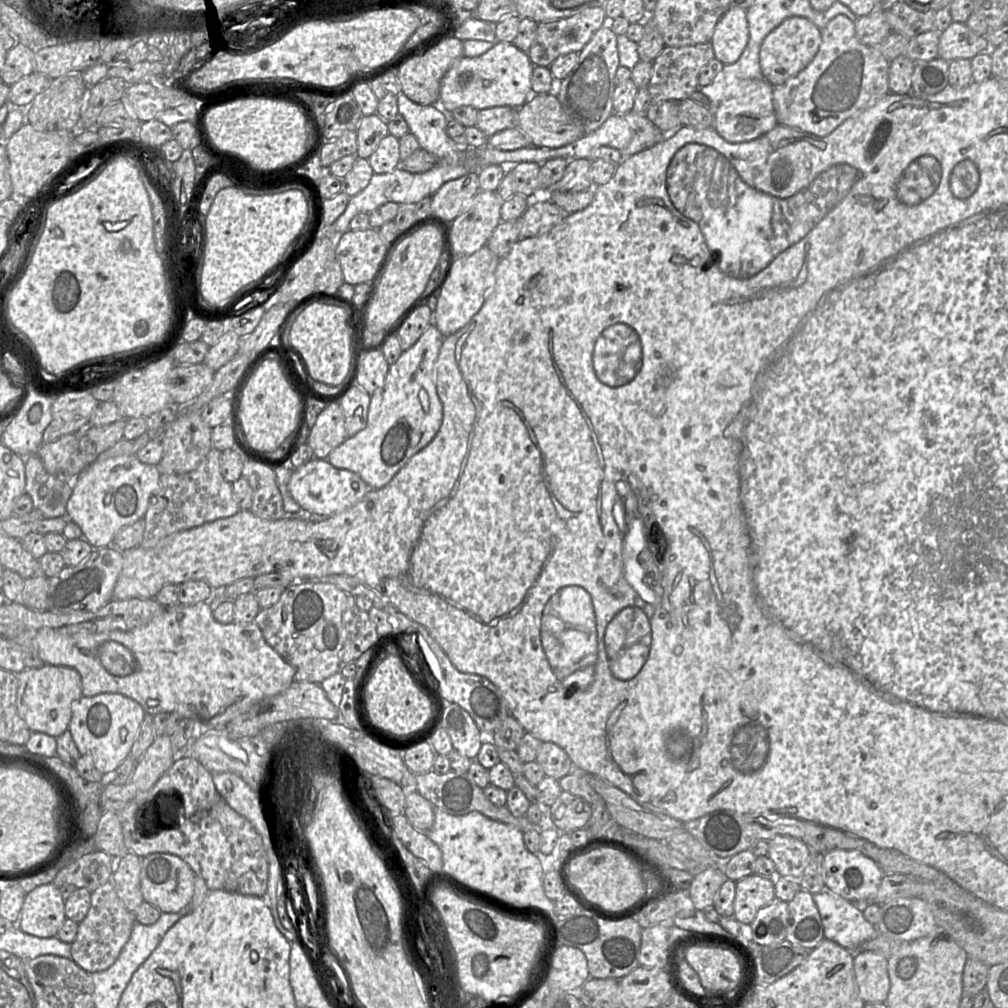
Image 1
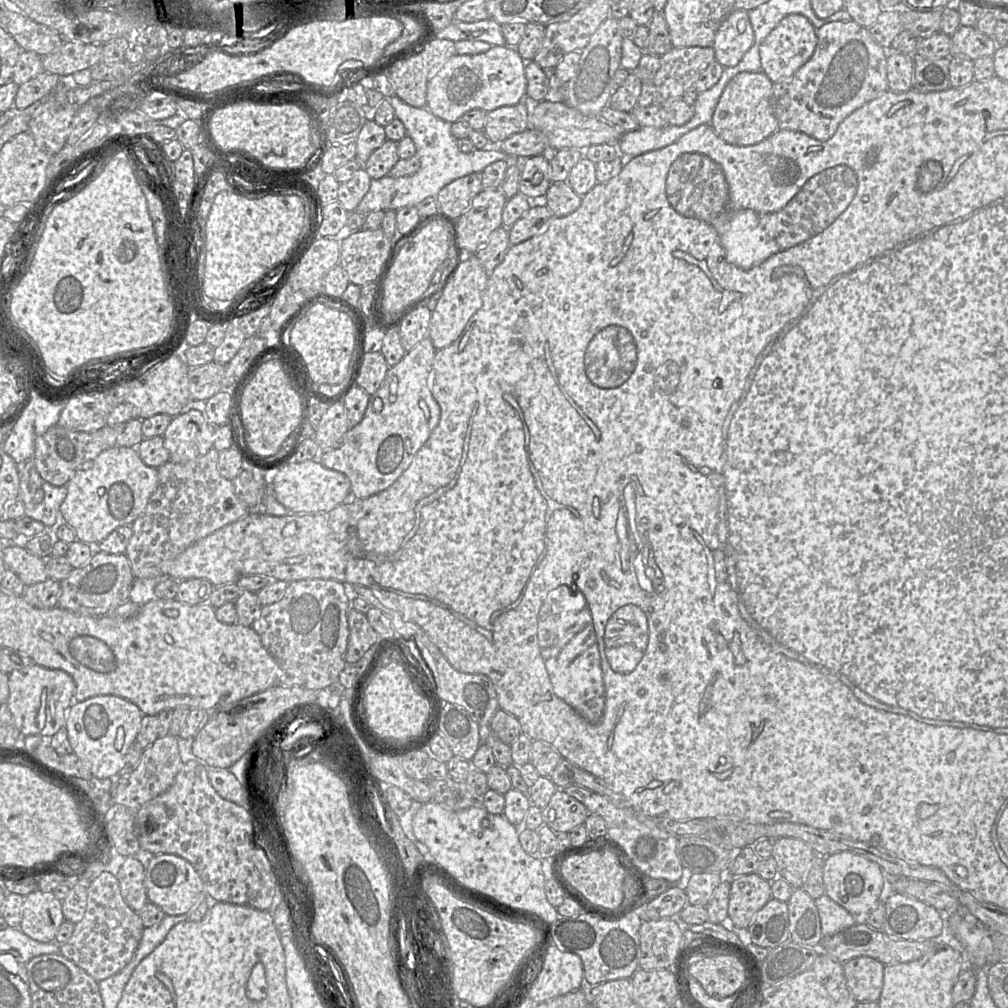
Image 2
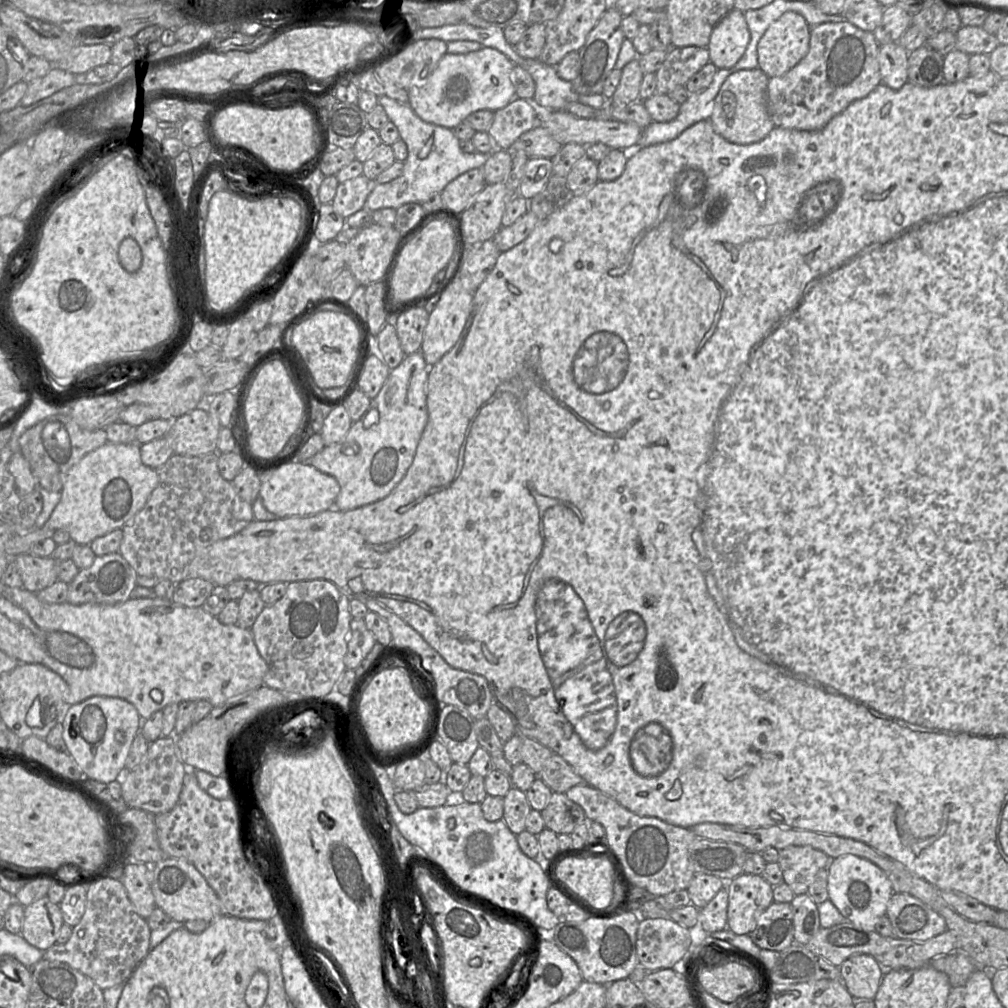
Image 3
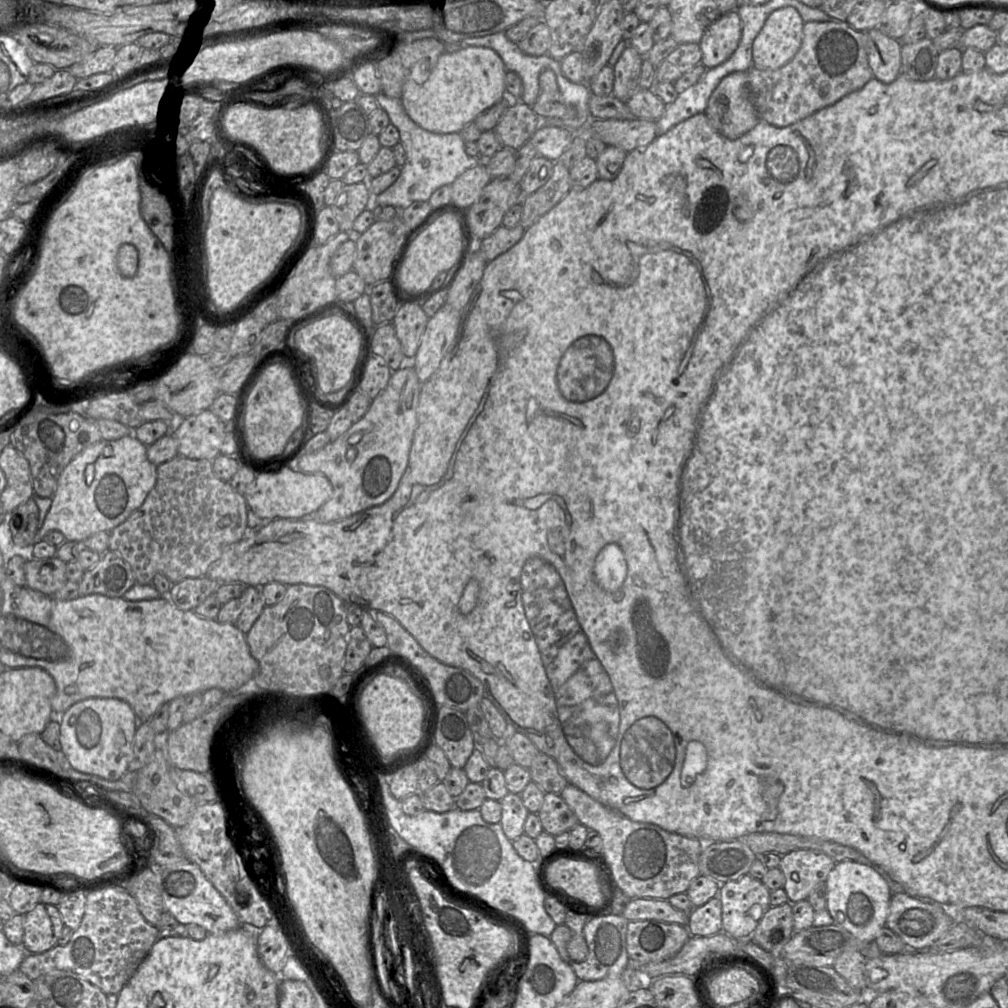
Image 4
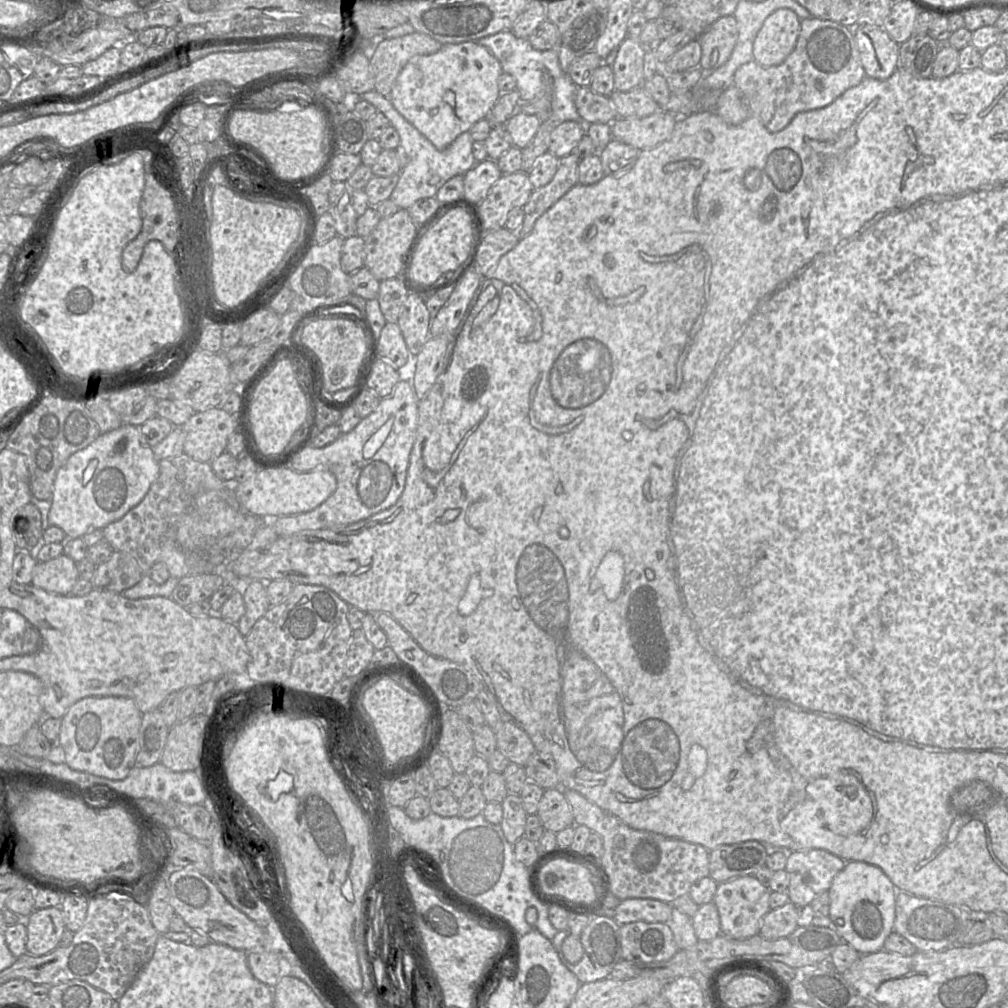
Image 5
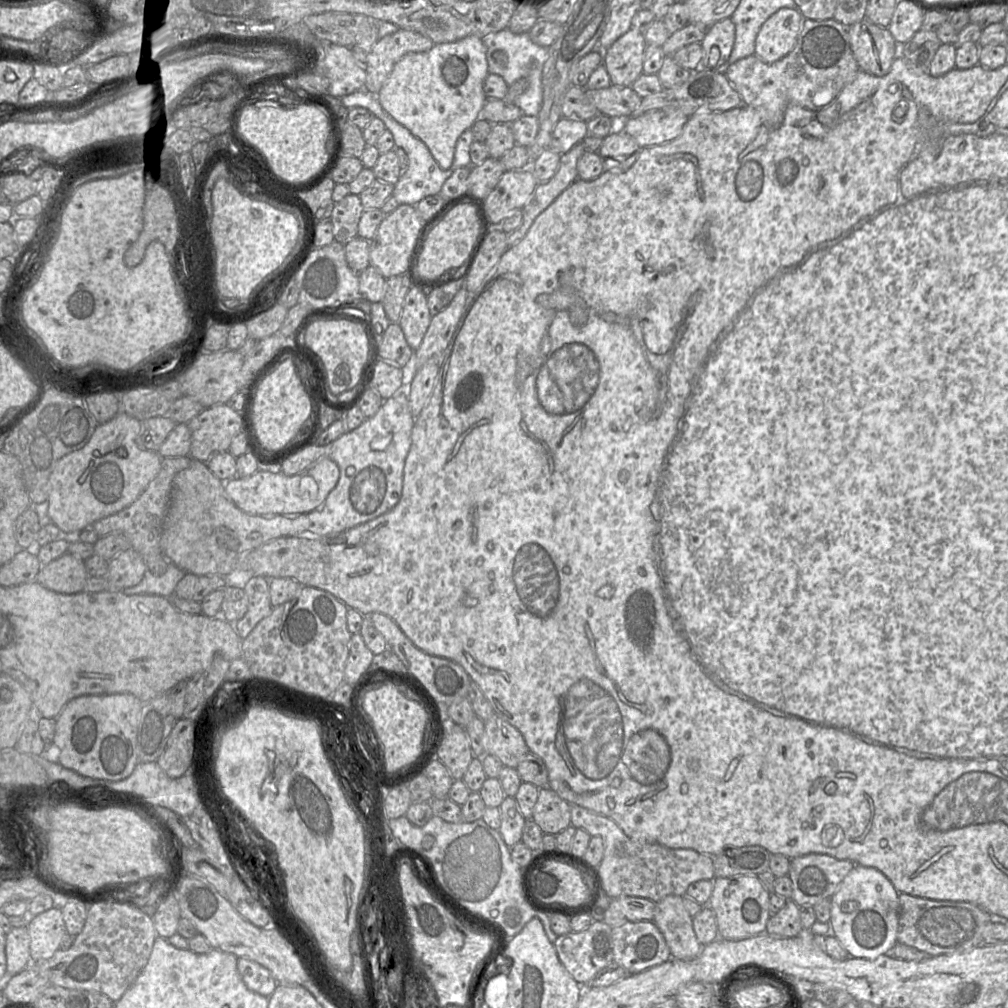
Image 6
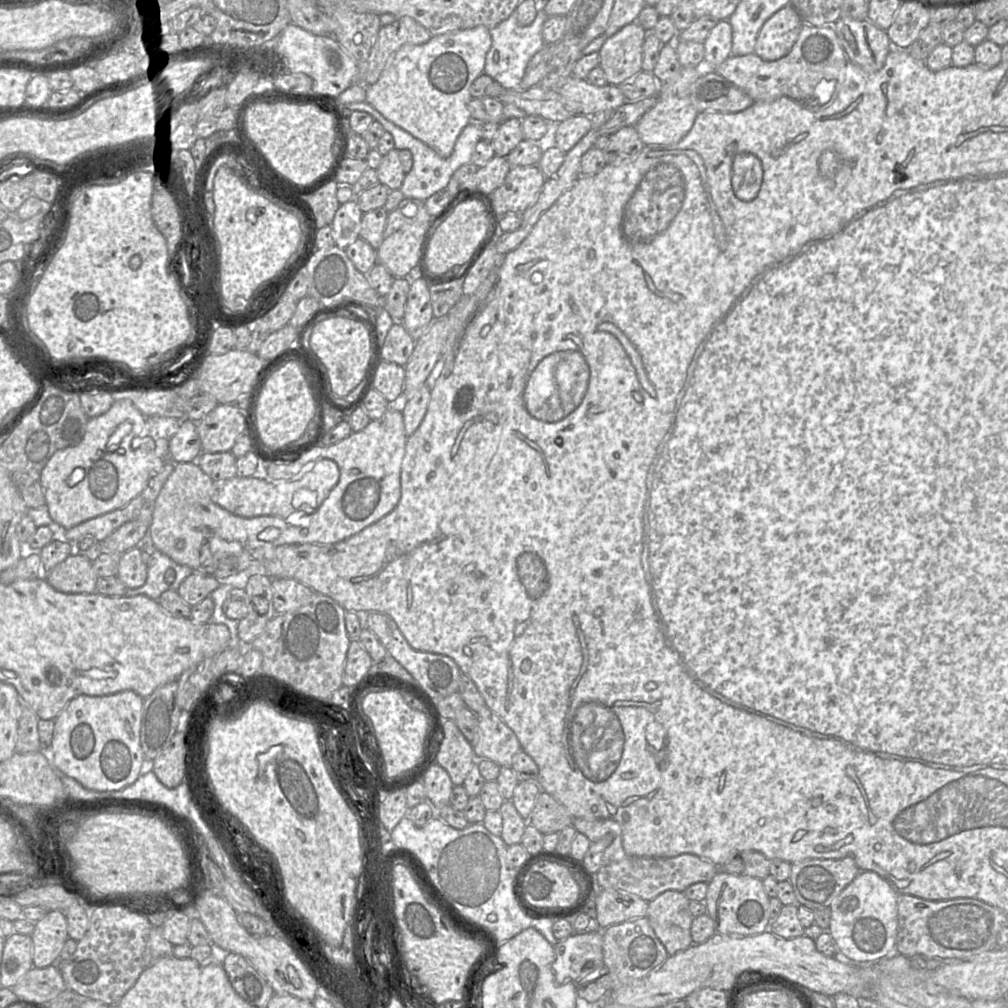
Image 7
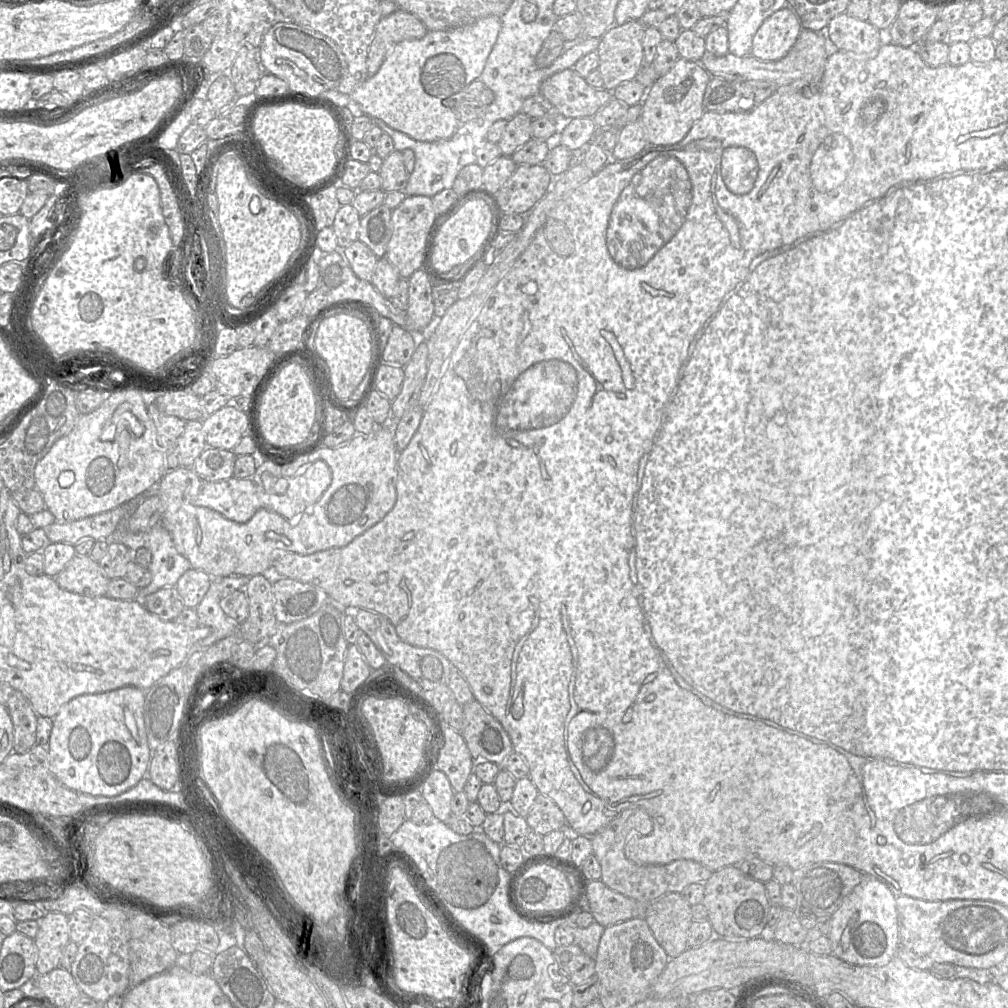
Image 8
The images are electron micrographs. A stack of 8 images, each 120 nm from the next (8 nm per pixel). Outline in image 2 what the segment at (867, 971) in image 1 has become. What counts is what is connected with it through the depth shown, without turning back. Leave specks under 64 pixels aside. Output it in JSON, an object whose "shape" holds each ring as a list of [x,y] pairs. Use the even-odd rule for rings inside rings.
{"shape":[[[867,956],[856,957],[843,963],[847,987],[857,1003],[879,1000],[884,967],[878,960]]]}

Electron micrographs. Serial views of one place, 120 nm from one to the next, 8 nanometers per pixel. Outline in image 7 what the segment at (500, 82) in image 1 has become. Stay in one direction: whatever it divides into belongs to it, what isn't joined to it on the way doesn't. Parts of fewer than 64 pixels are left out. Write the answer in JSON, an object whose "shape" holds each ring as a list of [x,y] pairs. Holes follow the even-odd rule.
{"shape":[[[485,26],[432,36],[423,44],[403,45],[388,60],[379,79],[366,86],[365,101],[388,121],[447,158],[463,128],[472,122],[470,87],[484,73],[491,45],[490,29]]]}

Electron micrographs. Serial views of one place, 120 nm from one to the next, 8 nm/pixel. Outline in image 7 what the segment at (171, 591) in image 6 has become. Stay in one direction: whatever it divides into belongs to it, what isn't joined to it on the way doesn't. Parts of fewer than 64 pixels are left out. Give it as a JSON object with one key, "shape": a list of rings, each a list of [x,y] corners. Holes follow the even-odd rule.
{"shape":[[[145,540],[139,547],[141,551],[146,550],[151,555],[147,569],[147,580],[139,588],[128,588],[125,594],[127,597],[144,595],[157,601],[163,592],[167,590],[177,591],[183,580],[194,572],[189,566],[173,561],[152,546],[148,540]]]}

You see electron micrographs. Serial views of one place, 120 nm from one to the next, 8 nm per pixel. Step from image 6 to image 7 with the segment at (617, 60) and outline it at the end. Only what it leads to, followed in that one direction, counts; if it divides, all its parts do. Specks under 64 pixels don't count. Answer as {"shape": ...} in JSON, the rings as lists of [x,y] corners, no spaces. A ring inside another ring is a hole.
{"shape":[[[636,21],[606,39],[598,53],[599,66],[609,85],[620,86],[642,71],[643,44],[647,34]]]}

